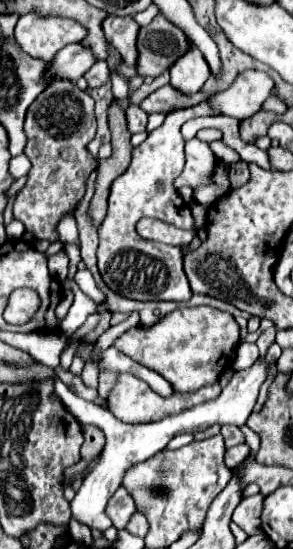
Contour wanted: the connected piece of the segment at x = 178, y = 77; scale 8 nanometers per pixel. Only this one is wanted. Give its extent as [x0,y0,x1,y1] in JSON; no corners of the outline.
[170,47,210,95]

